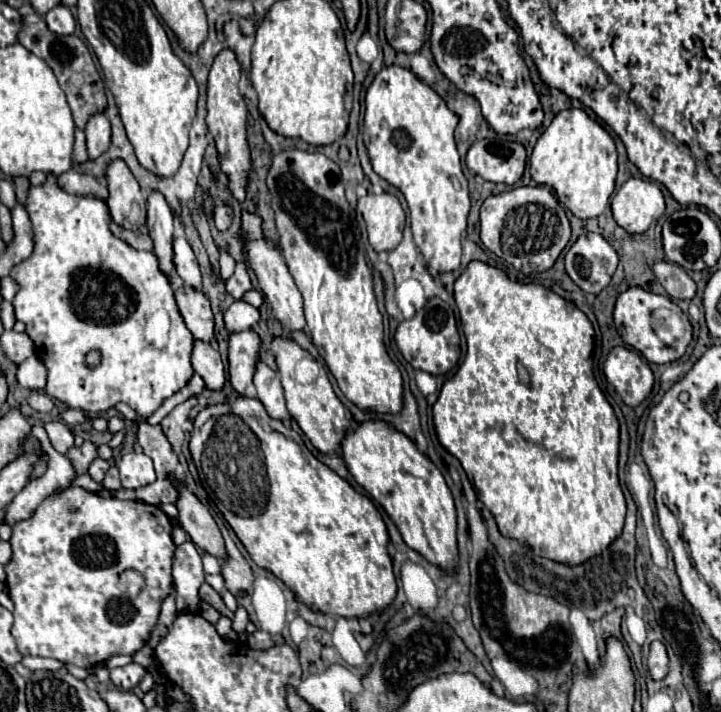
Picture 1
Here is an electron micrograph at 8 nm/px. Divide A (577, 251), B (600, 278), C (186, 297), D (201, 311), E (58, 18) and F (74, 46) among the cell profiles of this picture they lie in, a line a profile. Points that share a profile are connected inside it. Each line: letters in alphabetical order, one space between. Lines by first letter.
A B
C D
E
F

